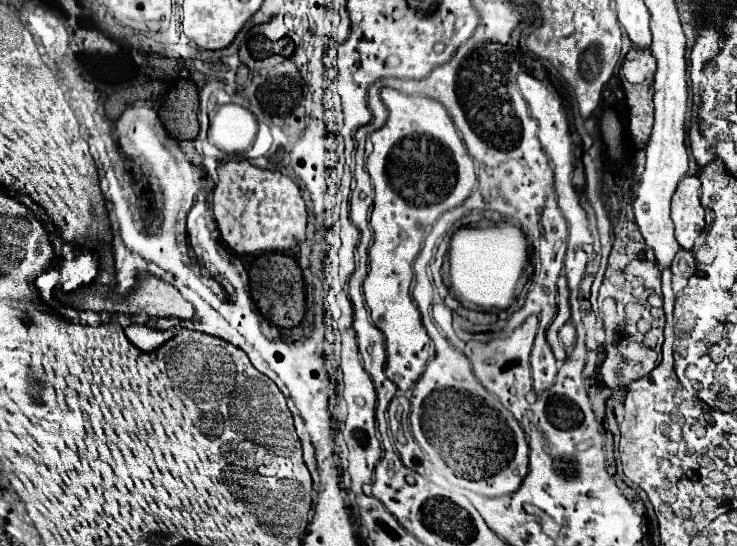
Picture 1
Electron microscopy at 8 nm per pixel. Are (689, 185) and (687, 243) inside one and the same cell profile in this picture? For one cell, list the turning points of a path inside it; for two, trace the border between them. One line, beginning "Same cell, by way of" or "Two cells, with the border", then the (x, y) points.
Same cell, by way of (684, 223), (680, 233)

